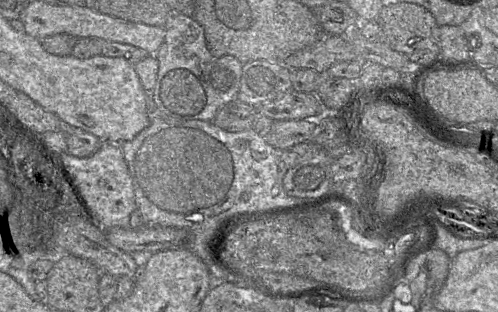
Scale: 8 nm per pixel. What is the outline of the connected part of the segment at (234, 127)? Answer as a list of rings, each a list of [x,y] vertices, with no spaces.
[[[236,99],[222,106],[212,122],[228,132],[238,132],[250,129],[257,115],[255,107]]]

